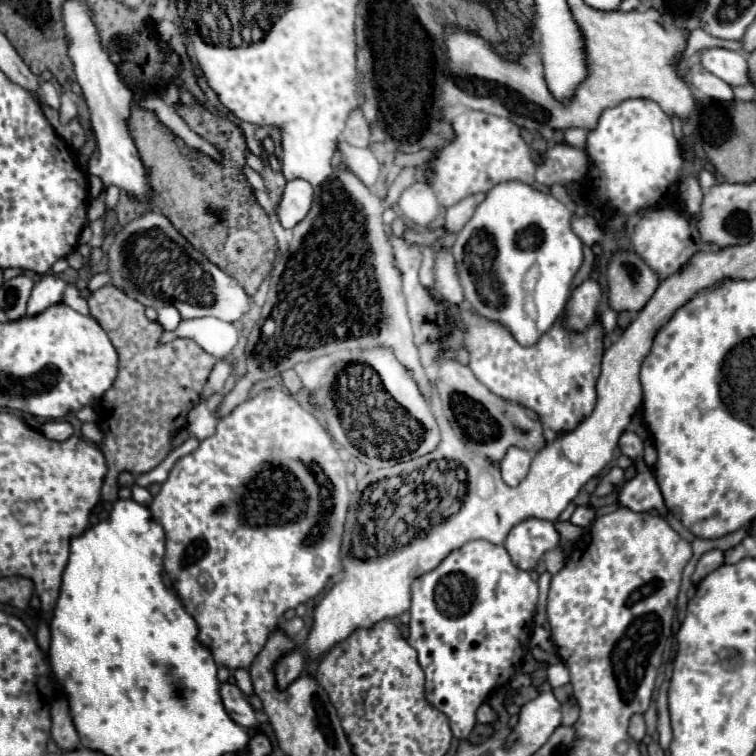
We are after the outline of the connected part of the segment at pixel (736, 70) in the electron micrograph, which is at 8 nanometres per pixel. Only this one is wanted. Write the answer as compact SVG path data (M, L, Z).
M713 47L713 49L701 51L699 59L707 71L721 77L731 87L749 83L749 67L747 67L745 55L741 51L729 51L729 49Z

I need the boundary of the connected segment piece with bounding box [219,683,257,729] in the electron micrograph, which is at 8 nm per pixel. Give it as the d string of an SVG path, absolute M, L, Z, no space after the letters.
M221 683L221 685L219 685L219 693L221 693L221 701L223 701L225 711L229 713L229 717L231 717L237 725L241 725L241 727L245 727L245 729L255 729L255 727L257 727L253 707L249 705L247 697L241 693L241 689L239 689L237 685Z

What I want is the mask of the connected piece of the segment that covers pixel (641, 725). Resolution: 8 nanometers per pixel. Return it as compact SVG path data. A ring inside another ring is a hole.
M633 715L629 723L629 735L639 743L645 737L645 721L643 715Z

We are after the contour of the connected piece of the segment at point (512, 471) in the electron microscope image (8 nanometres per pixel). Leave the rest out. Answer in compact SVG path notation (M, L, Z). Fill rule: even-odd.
M509 447L507 449L507 455L503 457L503 461L499 463L499 469L501 469L501 475L503 475L503 481L507 485L519 485L527 471L529 471L529 465L531 465L531 459L533 455L525 449L519 449L519 447Z

